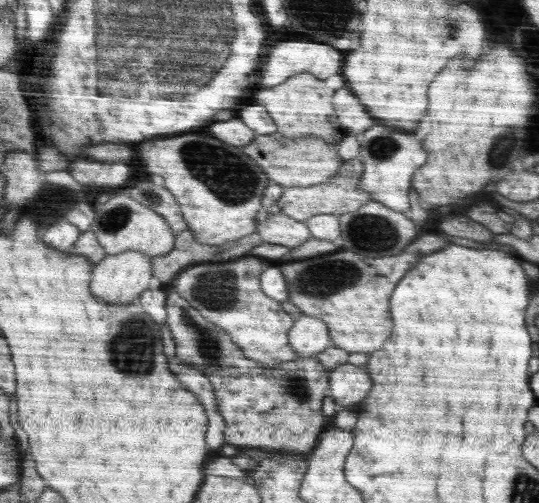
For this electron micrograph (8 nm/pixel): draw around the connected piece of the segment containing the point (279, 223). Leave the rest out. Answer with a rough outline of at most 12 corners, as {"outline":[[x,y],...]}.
{"outline":[[284,214],[258,217],[256,237],[287,248],[312,237],[305,221]]}

